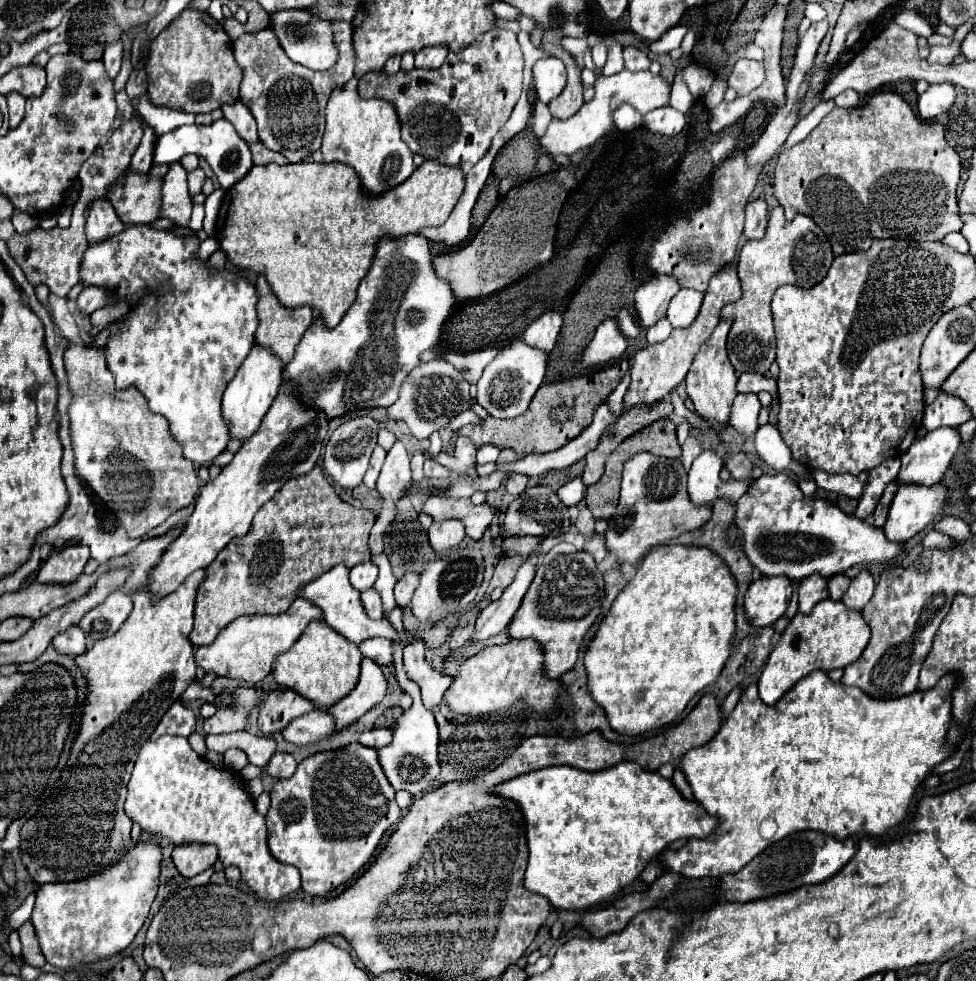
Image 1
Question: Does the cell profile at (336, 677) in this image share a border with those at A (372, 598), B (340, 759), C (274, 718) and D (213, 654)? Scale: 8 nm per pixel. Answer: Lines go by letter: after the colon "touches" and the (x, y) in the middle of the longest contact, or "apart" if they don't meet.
A: apart
B: apart
C: touches (300, 695)
D: touches (294, 643)

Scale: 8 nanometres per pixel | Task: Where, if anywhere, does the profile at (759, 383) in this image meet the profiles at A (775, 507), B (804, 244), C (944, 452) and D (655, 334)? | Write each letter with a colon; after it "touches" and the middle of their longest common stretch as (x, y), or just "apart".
A: apart
B: touches (750, 371)
C: apart
D: apart

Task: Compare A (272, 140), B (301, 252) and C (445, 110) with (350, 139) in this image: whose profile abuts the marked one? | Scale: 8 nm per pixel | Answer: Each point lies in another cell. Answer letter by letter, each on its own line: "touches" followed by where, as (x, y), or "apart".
A: touches (325, 110)
B: touches (360, 179)
C: touches (395, 109)

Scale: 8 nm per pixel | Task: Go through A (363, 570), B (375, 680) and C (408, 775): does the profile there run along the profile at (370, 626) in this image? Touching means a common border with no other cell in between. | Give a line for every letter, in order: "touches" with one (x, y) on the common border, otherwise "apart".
A: touches (351, 584)
B: apart
C: touches (397, 639)

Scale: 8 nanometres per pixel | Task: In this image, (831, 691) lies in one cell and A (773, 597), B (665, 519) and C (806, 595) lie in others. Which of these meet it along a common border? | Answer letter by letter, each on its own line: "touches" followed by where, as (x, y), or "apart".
A: apart
B: apart
C: apart

